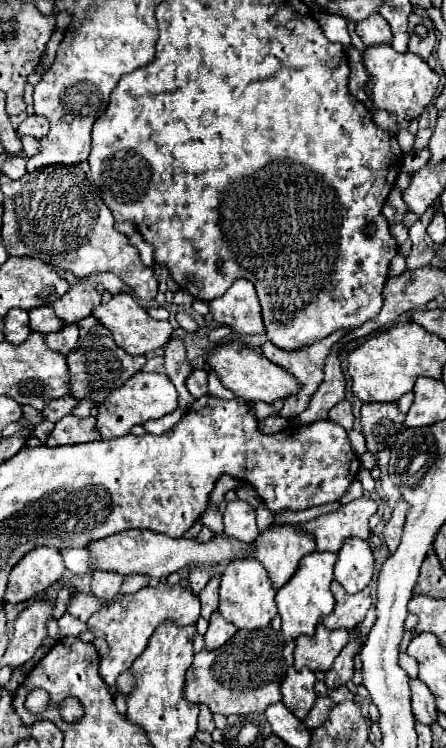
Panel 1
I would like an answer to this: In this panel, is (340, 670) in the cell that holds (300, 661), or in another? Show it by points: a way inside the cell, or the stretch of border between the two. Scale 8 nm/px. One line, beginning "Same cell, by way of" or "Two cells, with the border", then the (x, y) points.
Two cells, with the border (325, 672), (336, 661), (337, 655), (343, 650), (346, 642), (349, 642), (350, 632)

